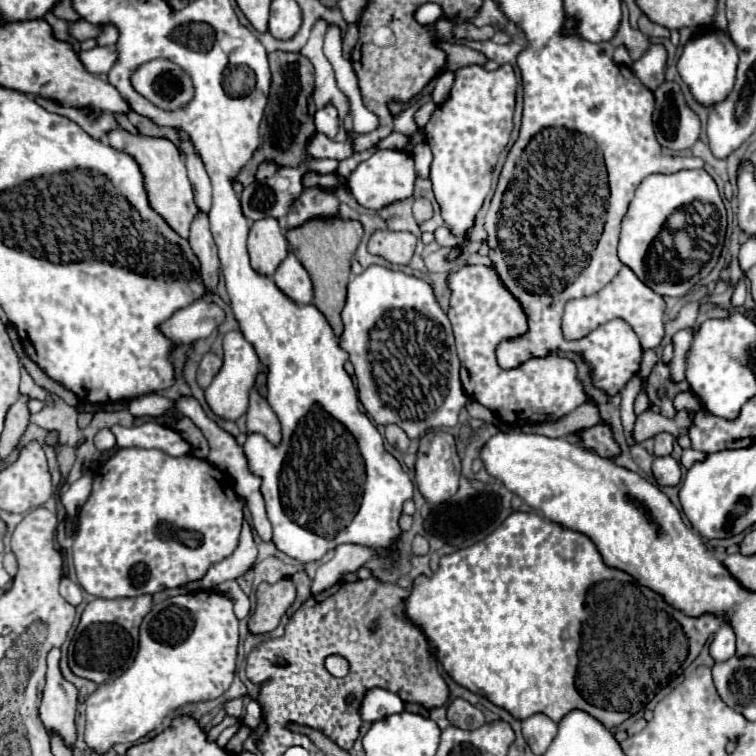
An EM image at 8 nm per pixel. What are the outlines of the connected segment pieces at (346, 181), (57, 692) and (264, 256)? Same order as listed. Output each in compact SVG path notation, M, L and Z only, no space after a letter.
M378 150L376 154L372 154L366 162L358 164L358 168L348 176L342 178L336 172L330 174L318 174L318 172L306 172L302 176L302 184L304 188L310 186L322 186L322 190L338 190L340 186L344 186L358 204L362 204L364 208L372 208L372 210L380 210L392 202L398 200L406 200L414 194L414 182L416 182L418 174L414 168L414 158L410 152L404 150Z
M60 648L48 652L48 674L46 688L40 706L40 720L46 726L48 734L58 734L68 748L76 742L76 706L78 690L74 684L66 682L58 668Z
M276 218L256 220L248 236L250 264L258 274L272 276L278 270L278 262L290 252L290 244L278 226Z

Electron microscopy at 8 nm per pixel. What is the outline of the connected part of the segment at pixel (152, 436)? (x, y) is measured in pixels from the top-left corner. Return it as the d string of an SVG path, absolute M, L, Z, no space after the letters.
M146 422L132 428L112 426L112 434L118 440L118 448L130 448L130 446L158 448L170 456L180 456L180 454L190 452L190 446L182 440L178 432L164 428L156 422Z

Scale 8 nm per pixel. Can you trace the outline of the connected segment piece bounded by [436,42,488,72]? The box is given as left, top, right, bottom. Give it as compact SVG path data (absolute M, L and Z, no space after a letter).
M436 42L436 46L440 50L444 50L446 54L446 66L442 68L442 72L456 72L458 68L464 68L464 66L472 66L472 64L478 64L478 66L484 66L486 64L486 56L472 50L472 48L466 48L466 46L460 46L460 44L450 44L450 42Z

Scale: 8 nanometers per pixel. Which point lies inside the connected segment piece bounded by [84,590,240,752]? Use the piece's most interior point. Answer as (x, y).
(187, 653)

